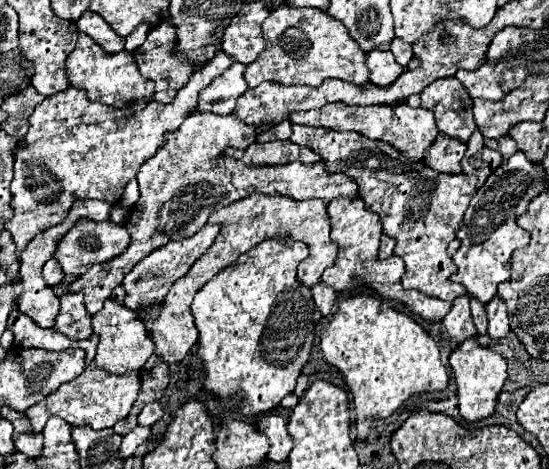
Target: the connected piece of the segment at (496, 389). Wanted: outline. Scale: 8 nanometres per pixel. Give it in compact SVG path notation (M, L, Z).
M477 339L463 341L449 357L449 365L457 383L457 399L459 399L459 413L465 421L473 423L479 419L487 419L495 413L497 397L503 389L503 383L507 379L507 363L501 355L491 351L489 347L481 347Z

